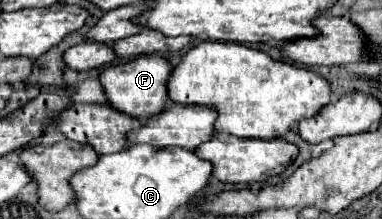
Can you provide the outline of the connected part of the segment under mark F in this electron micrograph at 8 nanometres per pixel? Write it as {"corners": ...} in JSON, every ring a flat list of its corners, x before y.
{"corners":[[147,55,147,57,135,57,131,61,121,61,115,65,109,65,101,71,99,75,99,83,105,91,107,97,107,105,111,105,113,109,135,117,139,121,147,121,151,117,155,117,157,113,163,111,165,103,169,101,167,97,167,79,171,73,171,65,155,55]]}

